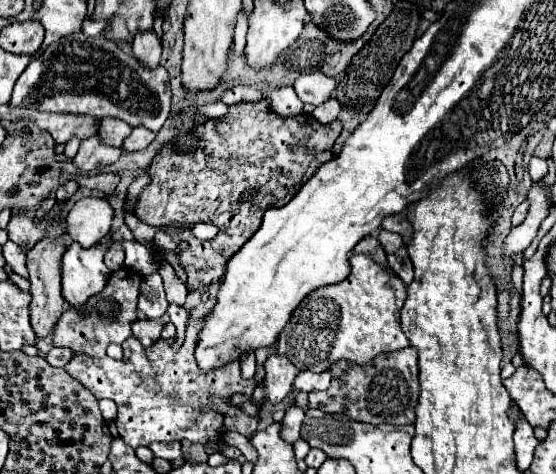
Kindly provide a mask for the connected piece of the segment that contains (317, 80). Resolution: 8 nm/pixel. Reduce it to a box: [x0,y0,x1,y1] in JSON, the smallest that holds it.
[293,72,337,106]

